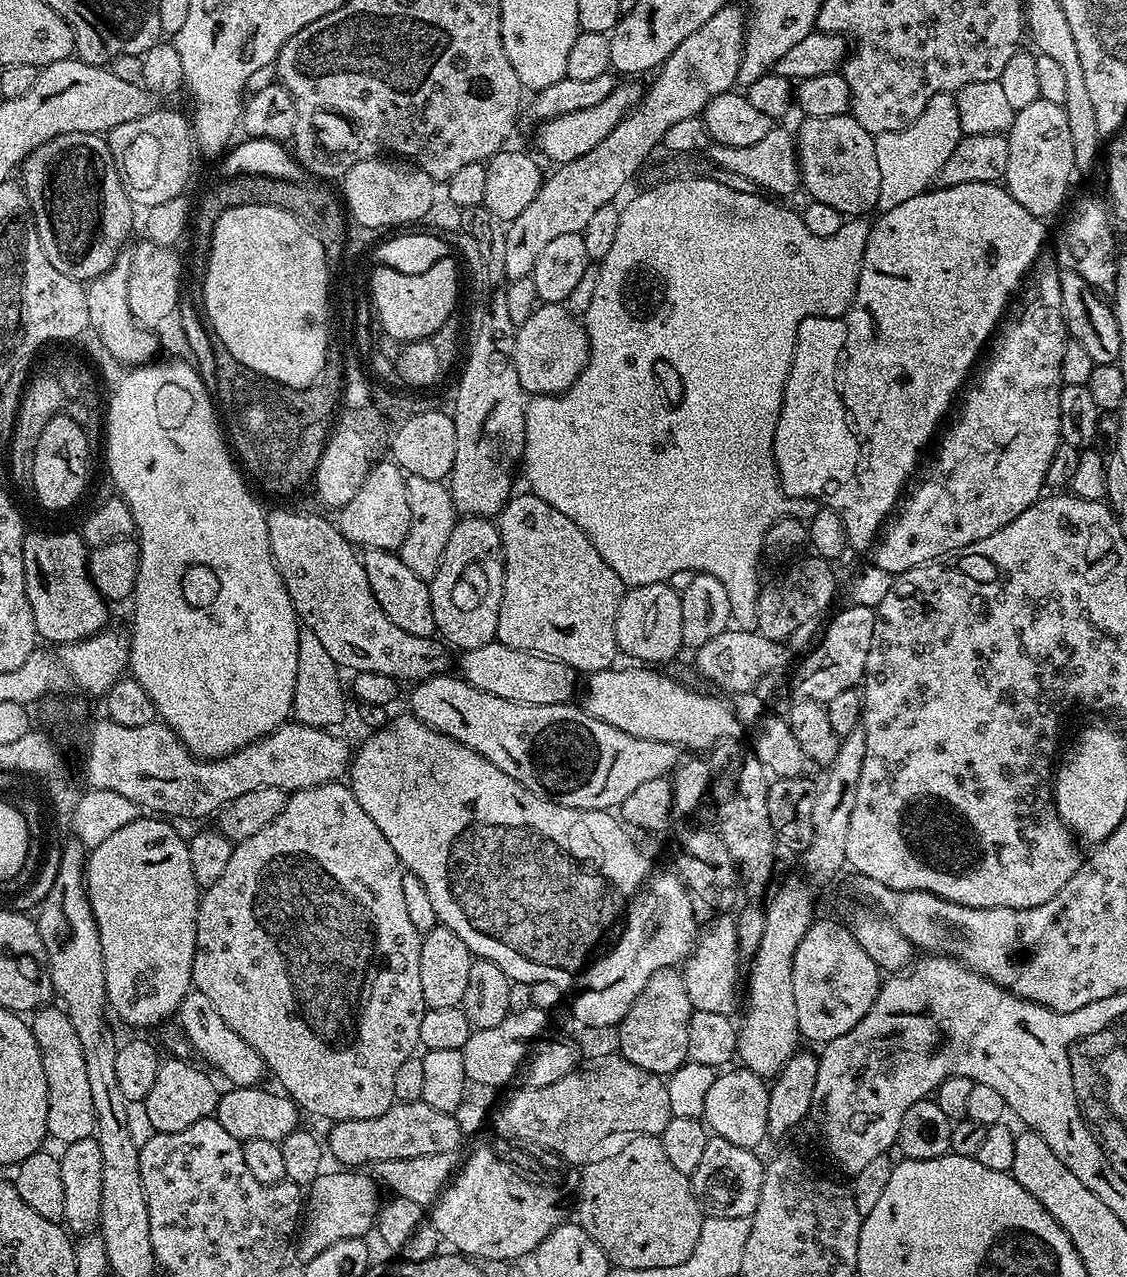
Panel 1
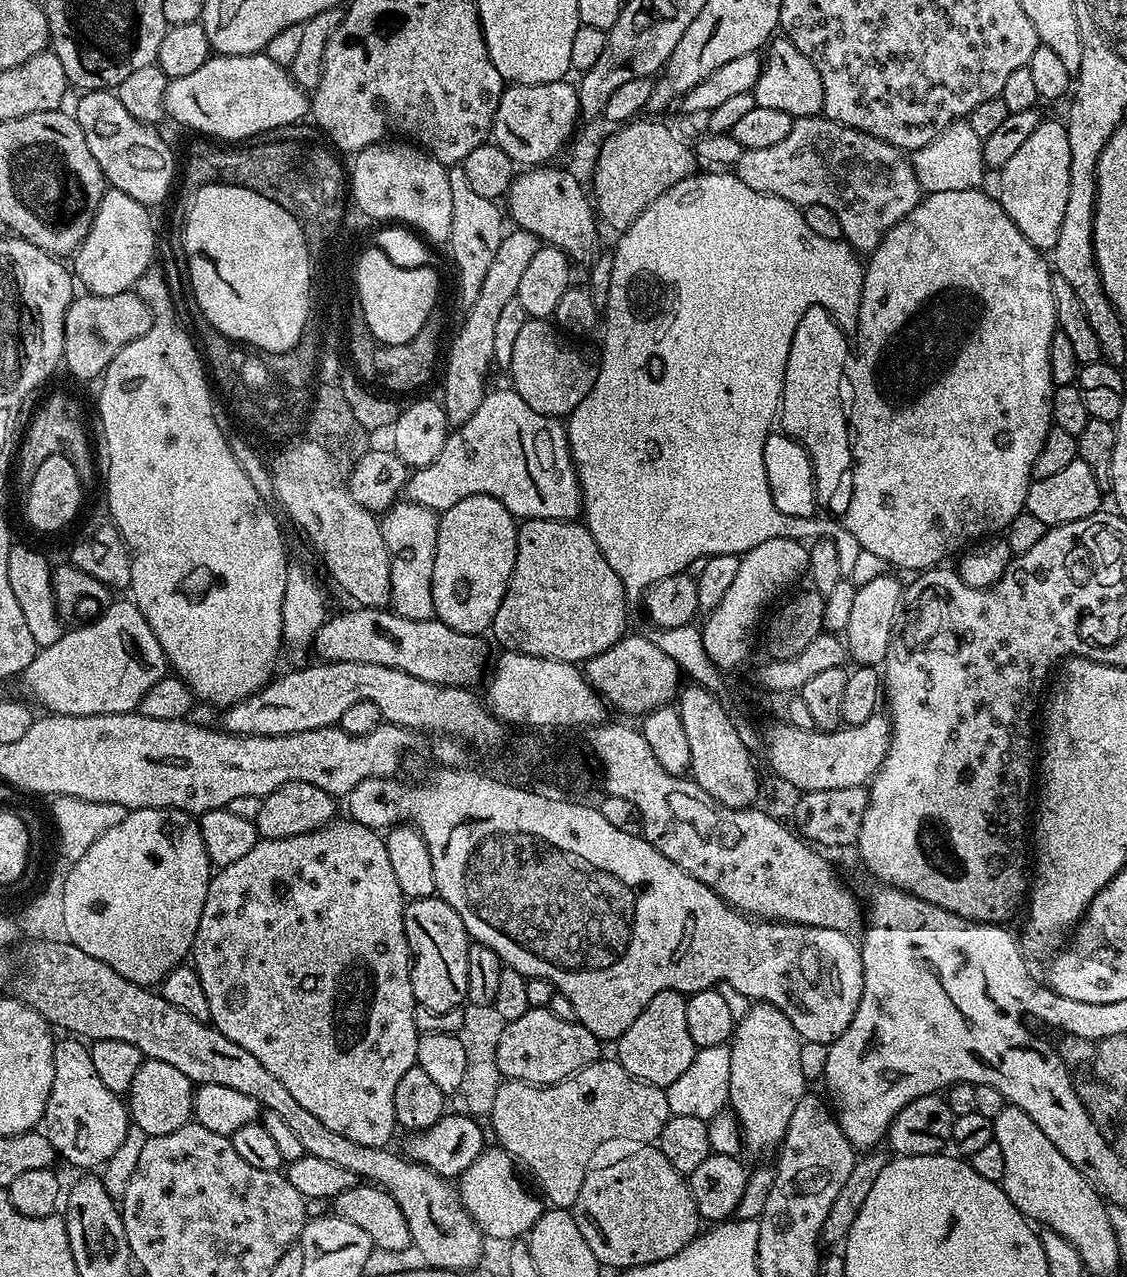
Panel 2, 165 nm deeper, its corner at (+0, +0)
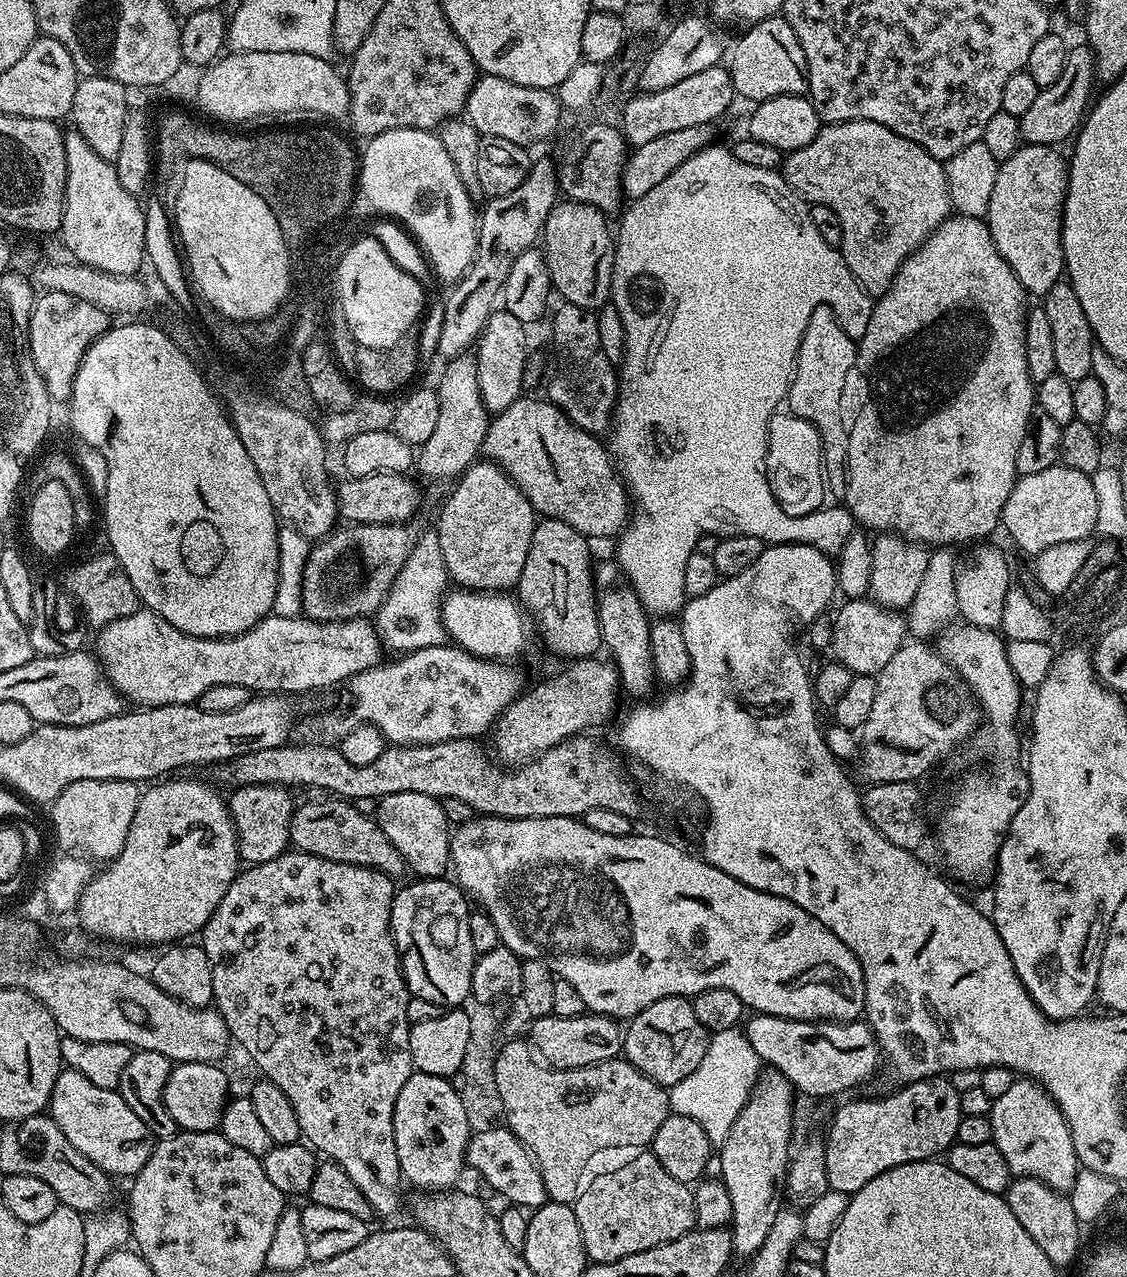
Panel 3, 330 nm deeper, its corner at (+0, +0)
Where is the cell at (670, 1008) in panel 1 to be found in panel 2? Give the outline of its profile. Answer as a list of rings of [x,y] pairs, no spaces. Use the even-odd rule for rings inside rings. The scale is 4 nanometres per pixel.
[[[662,990],[646,1002],[646,1010],[630,1022],[630,1030],[626,1030],[615,1041],[615,1059],[634,1078],[645,1080],[647,1084],[667,1089],[674,1078],[682,1078],[686,1066],[694,1062],[698,1051],[694,1038],[690,1038],[690,1030],[686,1030],[686,996],[683,992]]]

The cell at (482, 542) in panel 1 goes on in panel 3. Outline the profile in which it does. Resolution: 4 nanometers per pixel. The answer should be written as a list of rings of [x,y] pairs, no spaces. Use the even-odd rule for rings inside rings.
[[[491,462],[472,464],[455,481],[454,487],[456,489],[449,494],[440,512],[440,521],[434,525],[451,583],[464,590],[482,592],[507,593],[515,589],[522,578],[522,566],[526,566],[526,554],[530,554],[530,538],[534,538],[538,514],[519,486],[497,464]]]

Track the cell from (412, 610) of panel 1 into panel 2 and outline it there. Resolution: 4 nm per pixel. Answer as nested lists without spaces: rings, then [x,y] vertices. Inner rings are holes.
[[[296,440],[270,460],[270,469],[275,502],[284,507],[285,514],[316,547],[333,582],[353,600],[353,605],[387,609],[392,602],[390,554],[386,542],[382,542],[380,521],[354,502],[327,447],[319,440]]]

